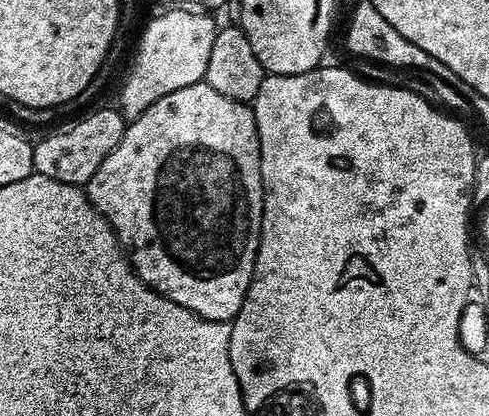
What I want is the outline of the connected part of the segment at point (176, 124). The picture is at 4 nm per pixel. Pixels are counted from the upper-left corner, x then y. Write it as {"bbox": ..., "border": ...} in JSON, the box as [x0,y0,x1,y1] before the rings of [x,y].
{"bbox":[84,83,262,323],"border":[[[193,83],[184,89],[176,89],[176,93],[168,93],[160,97],[144,113],[129,120],[126,132],[120,137],[116,149],[104,157],[104,165],[92,173],[92,177],[84,184],[87,199],[104,221],[114,230],[118,239],[118,246],[122,248],[130,265],[153,291],[160,293],[166,299],[176,301],[176,305],[184,305],[192,313],[204,317],[208,321],[230,323],[240,313],[240,305],[244,305],[244,297],[250,288],[256,265],[256,253],[262,236],[262,170],[260,169],[260,141],[258,140],[258,126],[254,120],[253,106],[240,100],[224,97],[209,83]]]}

